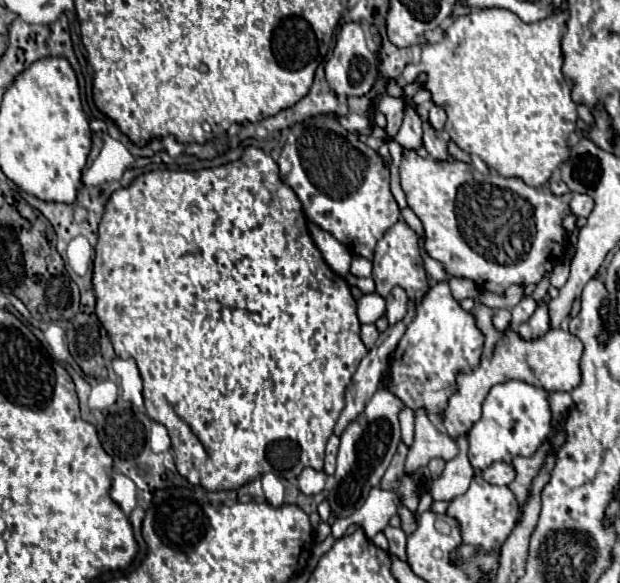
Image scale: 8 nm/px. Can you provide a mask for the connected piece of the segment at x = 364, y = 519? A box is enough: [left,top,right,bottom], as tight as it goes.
[331,488,399,539]

